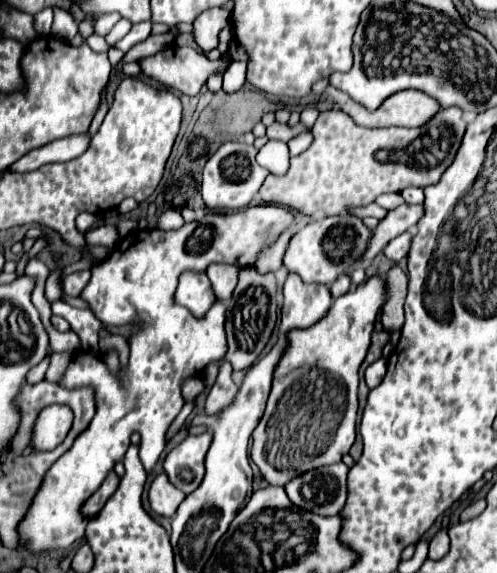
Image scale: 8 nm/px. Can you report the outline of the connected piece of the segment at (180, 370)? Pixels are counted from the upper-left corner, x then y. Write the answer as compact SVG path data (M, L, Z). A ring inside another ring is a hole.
M265 204L265 206L245 208L245 210L239 210L233 214L207 214L203 220L185 224L179 230L137 230L137 232L131 232L129 236L125 236L119 242L119 246L113 248L111 254L103 262L97 262L91 266L91 280L83 292L83 298L89 302L93 314L105 324L137 326L139 332L128 340L129 364L127 364L127 368L119 368L117 376L107 368L101 356L94 356L82 350L75 353L75 356L73 355L59 386L69 388L69 390L83 388L83 386L93 388L97 412L95 412L89 428L85 428L75 438L73 446L45 474L45 480L41 482L41 488L37 490L33 504L29 506L21 524L17 526L21 548L25 548L31 554L63 550L63 548L73 546L75 542L79 542L85 536L85 524L89 520L81 514L81 506L101 486L101 482L107 478L107 474L113 470L113 466L119 460L123 460L123 456L131 444L133 432L141 434L141 450L143 450L141 462L143 462L145 470L147 472L153 470L153 466L157 464L157 460L165 448L165 432L171 426L171 422L175 420L175 416L181 412L181 406L183 406L181 384L191 376L203 374L207 364L223 360L223 356L227 352L225 331L227 309L221 300L215 298L207 274L197 274L197 272L205 272L207 266L215 264L215 262L235 264L239 258L241 258L241 266L253 264L259 250L265 244L271 244L293 222L293 216L295 214L289 208Z

